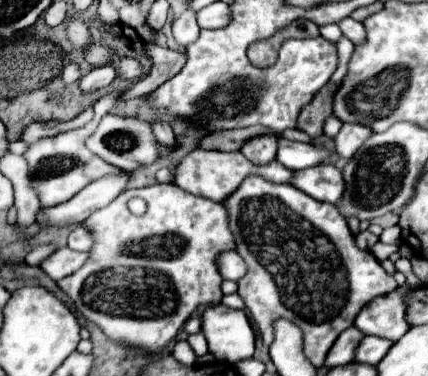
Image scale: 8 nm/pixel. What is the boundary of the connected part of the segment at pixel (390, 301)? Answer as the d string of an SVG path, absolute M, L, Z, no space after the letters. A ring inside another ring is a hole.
M408 284L400 286L400 290L390 292L386 296L378 296L362 312L358 312L354 326L370 336L382 336L386 340L400 340L408 332L408 324L404 320L404 300L402 292L410 292Z

